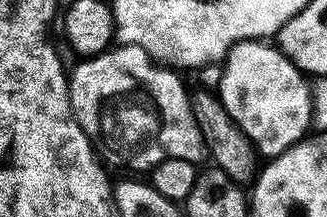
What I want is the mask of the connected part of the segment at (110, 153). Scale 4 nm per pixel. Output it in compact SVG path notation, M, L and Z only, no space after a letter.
M117 45L82 59L85 60L68 76L71 109L106 164L114 163L117 167L130 167L133 173L145 173L159 165L159 161L171 157L195 164L200 164L204 155L206 158L205 132L193 111L190 92L185 92L176 70L151 65L149 57L141 48L128 45Z

